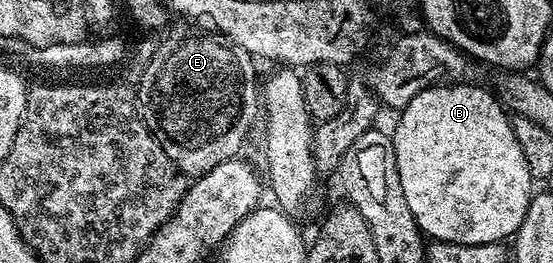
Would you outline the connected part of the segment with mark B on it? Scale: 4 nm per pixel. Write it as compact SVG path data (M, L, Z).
M470 81L429 87L401 108L402 116L392 130L400 185L404 185L408 209L423 236L439 243L484 245L509 240L518 234L535 194L536 180L530 175L528 161L524 161L524 149L520 149L516 139L511 116L499 96L490 91L473 87Z

